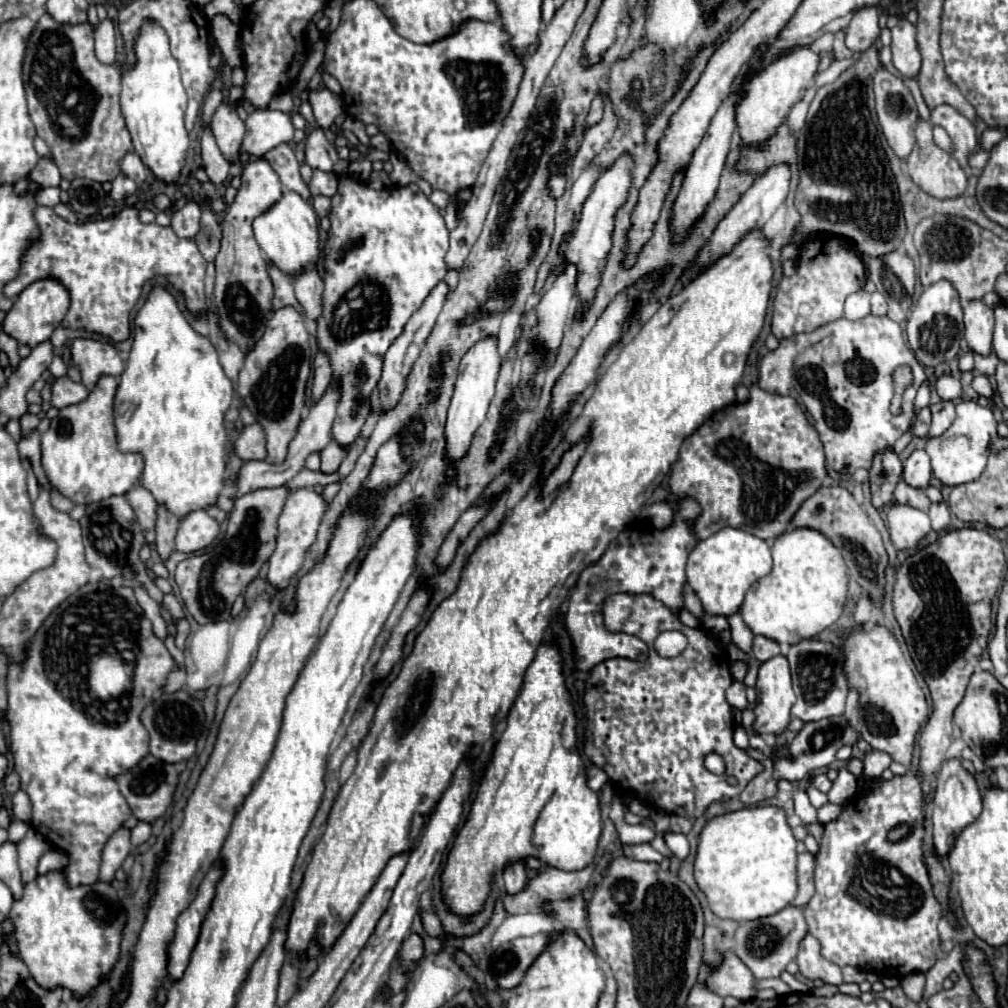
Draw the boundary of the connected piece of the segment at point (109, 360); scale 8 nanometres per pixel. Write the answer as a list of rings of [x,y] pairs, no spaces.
[[[85,337],[73,339],[71,357],[73,365],[81,369],[81,381],[87,389],[93,389],[101,375],[119,377],[123,373],[123,359],[119,357],[119,351],[107,341]]]

